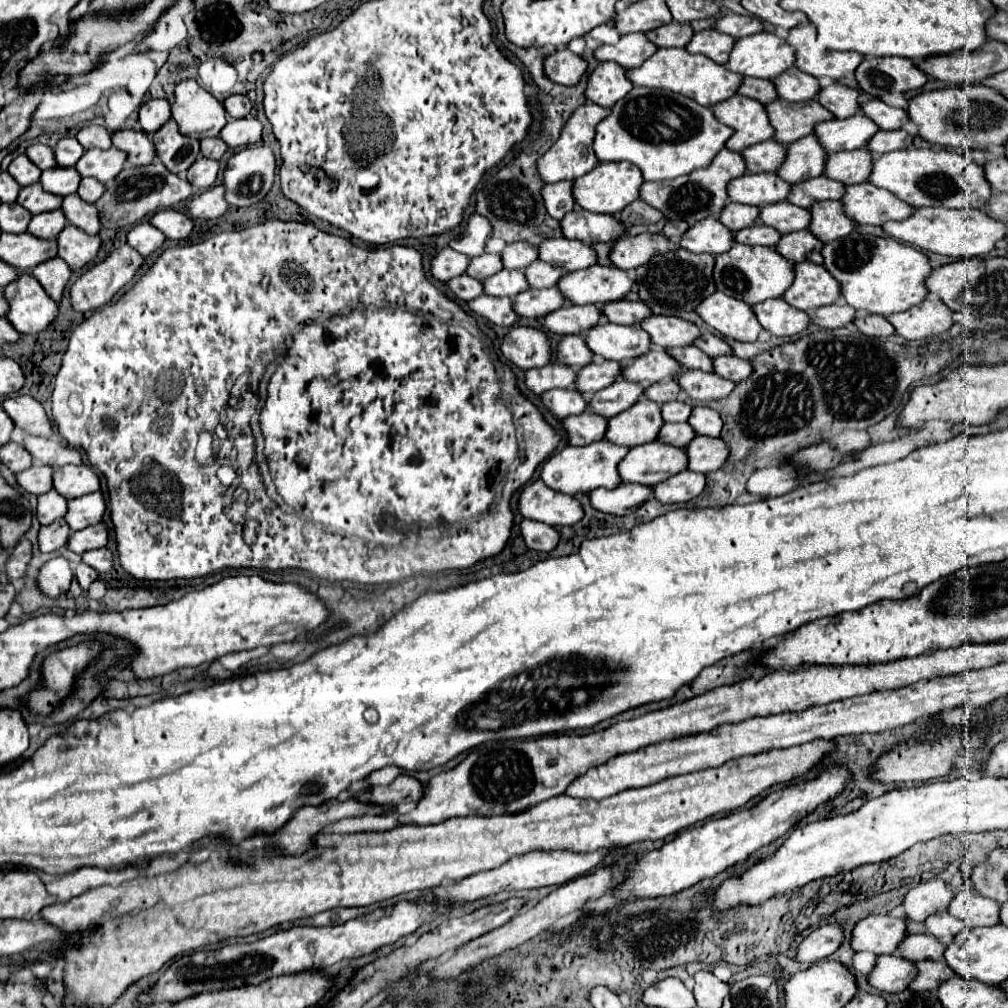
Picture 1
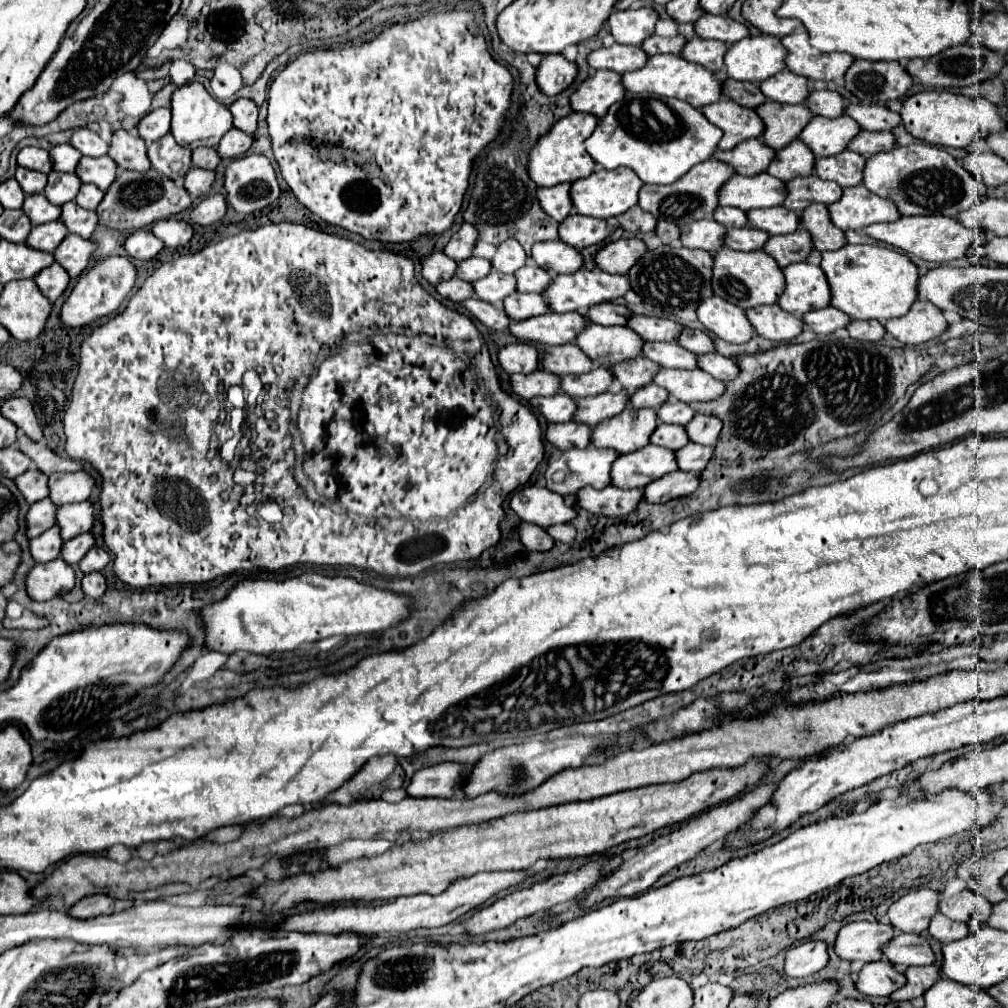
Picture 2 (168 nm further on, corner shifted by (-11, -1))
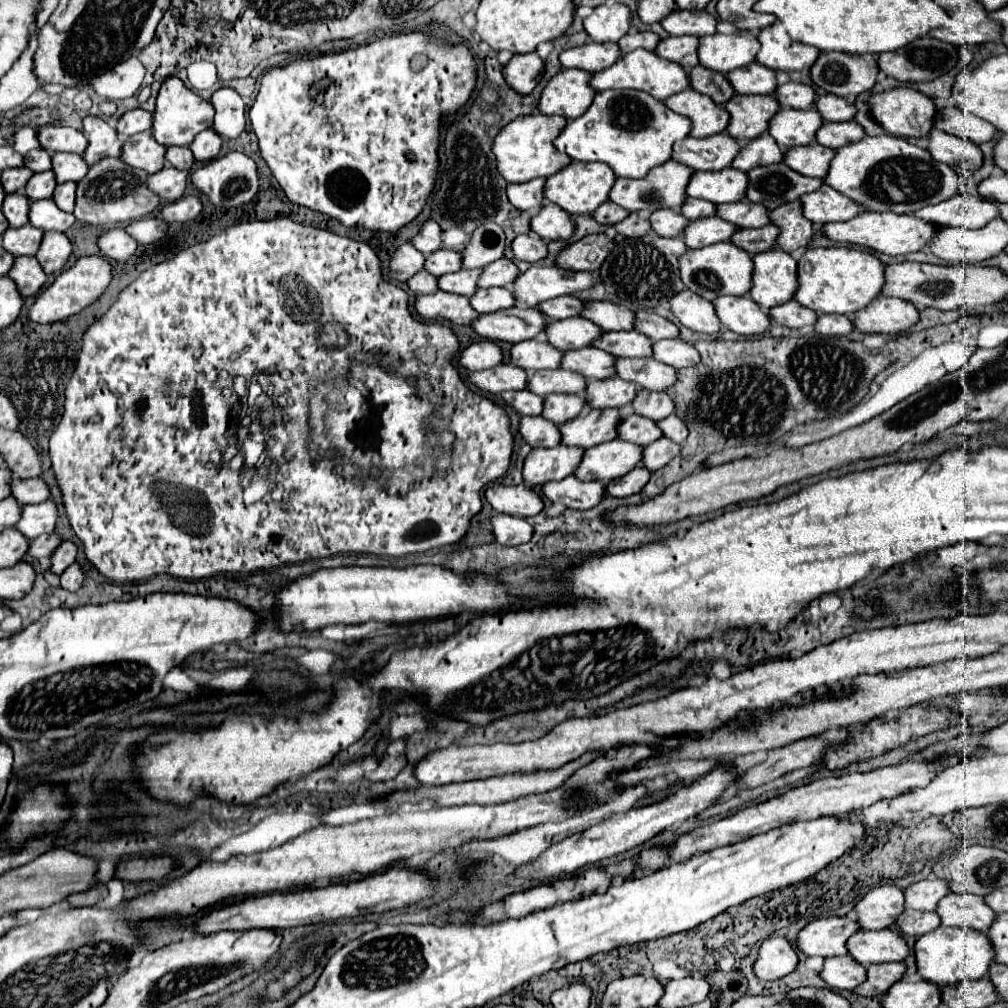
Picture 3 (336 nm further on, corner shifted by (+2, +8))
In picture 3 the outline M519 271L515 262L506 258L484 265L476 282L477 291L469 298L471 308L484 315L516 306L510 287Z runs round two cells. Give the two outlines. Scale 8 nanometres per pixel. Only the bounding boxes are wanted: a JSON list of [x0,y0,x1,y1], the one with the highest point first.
[[476,258,520,289],[469,287,517,315]]

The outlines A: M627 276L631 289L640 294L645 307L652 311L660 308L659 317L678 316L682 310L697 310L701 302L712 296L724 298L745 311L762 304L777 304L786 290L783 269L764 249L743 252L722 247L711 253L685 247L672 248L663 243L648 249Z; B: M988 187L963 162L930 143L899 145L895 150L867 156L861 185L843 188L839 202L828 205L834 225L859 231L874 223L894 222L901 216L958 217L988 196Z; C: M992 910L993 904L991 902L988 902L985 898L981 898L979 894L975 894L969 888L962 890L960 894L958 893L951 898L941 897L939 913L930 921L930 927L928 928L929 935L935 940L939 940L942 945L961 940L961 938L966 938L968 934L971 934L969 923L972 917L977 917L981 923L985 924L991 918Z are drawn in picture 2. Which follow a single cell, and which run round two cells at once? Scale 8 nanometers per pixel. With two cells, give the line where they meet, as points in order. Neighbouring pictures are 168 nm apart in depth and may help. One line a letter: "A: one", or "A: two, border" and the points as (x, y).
A: two, border (713, 253), (711, 286), (715, 295)
B: two, border (861, 185), (865, 185), (875, 193), (891, 199), (901, 215)
C: two, border (939, 913), (941, 912), (951, 919), (968, 923)

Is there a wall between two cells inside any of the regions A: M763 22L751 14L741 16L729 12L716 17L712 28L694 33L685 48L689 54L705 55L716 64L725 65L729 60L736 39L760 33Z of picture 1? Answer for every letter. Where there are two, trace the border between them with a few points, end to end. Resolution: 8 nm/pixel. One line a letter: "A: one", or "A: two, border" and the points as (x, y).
A: two, border (711, 28), (725, 32), (735, 39)

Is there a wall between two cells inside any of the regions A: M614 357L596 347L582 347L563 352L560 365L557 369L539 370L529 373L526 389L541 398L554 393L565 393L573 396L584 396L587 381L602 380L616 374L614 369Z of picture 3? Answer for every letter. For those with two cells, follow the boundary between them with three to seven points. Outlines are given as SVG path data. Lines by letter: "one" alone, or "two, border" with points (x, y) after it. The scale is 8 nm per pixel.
A: two, border (559, 368), (577, 372), (586, 381)

